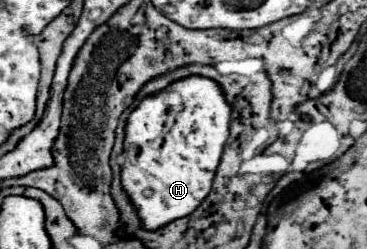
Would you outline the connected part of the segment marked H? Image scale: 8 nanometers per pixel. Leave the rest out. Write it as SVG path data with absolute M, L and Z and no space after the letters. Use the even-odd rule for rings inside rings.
M191 75L179 81L169 83L165 89L155 95L145 97L127 117L125 123L125 141L123 141L123 165L121 165L121 187L127 193L129 201L137 209L141 227L147 231L157 231L169 225L175 219L191 215L201 201L209 195L213 187L213 177L219 167L225 141L229 137L231 123L231 105L225 99L223 87L209 79Z

